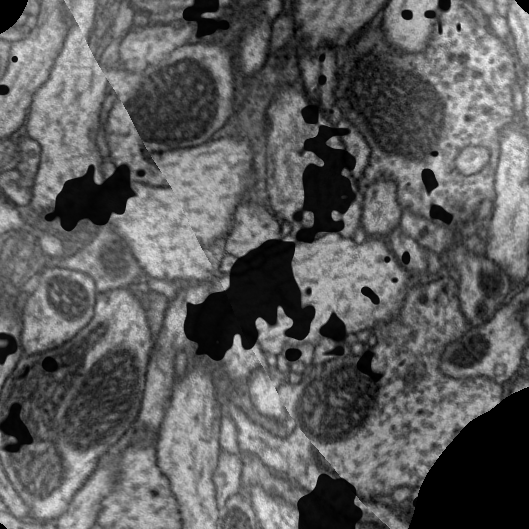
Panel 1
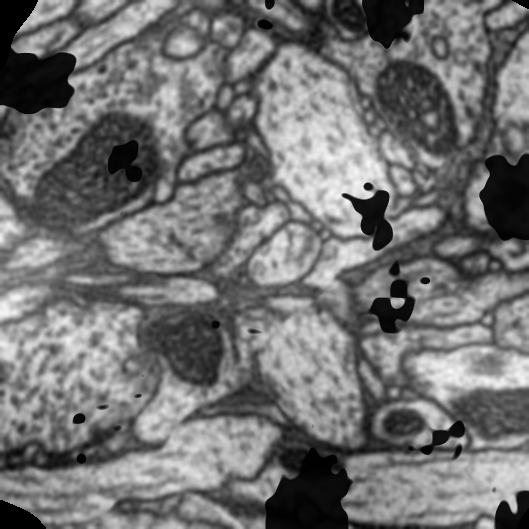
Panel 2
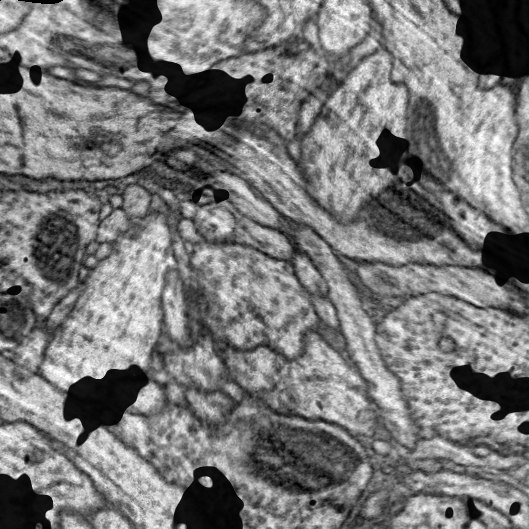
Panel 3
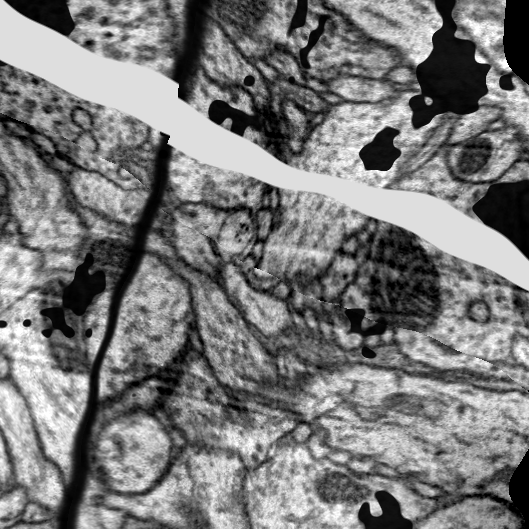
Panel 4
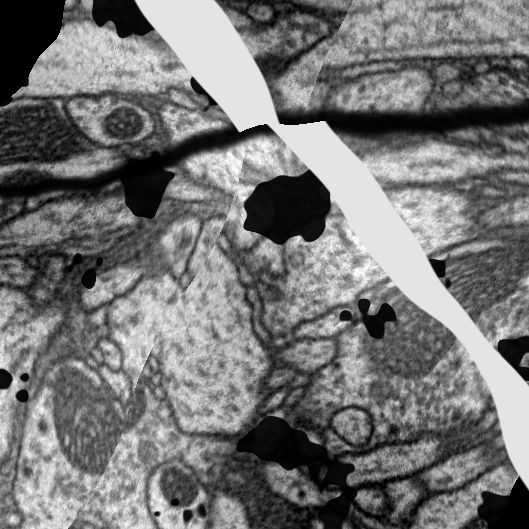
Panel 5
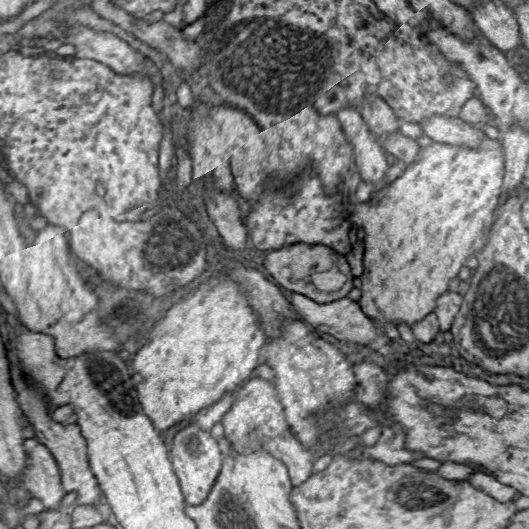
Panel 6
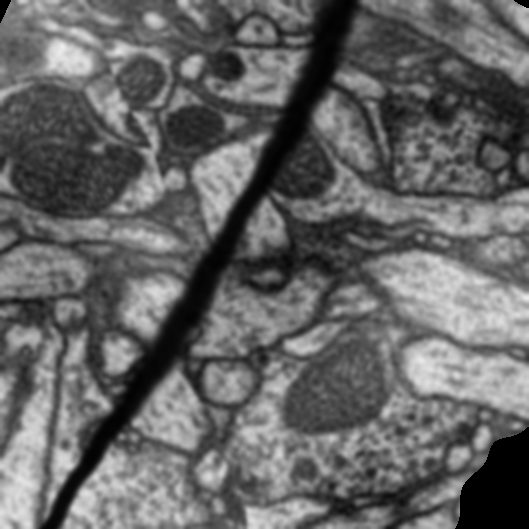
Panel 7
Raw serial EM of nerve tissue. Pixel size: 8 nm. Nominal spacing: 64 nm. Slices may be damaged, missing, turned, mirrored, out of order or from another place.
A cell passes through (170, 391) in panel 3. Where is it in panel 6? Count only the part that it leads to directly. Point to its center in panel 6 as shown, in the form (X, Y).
(412, 130)

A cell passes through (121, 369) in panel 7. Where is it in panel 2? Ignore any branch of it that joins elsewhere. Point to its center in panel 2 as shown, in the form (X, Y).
(339, 261)

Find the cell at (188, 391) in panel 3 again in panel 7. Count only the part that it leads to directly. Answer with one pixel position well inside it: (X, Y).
(223, 383)

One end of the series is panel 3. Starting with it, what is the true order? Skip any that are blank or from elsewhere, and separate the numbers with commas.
3, 4, 6, 2, 5, 1, 7

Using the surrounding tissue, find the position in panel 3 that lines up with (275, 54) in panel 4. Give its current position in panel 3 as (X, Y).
(214, 406)

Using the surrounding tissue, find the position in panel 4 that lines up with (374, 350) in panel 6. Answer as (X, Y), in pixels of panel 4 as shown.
(297, 352)

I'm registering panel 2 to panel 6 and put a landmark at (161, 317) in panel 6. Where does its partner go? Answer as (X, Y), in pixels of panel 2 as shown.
(264, 376)

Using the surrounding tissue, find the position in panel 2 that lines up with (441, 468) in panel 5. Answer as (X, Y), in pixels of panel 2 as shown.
(73, 33)

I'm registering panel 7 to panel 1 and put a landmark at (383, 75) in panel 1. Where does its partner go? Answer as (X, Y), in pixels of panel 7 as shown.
(387, 356)

